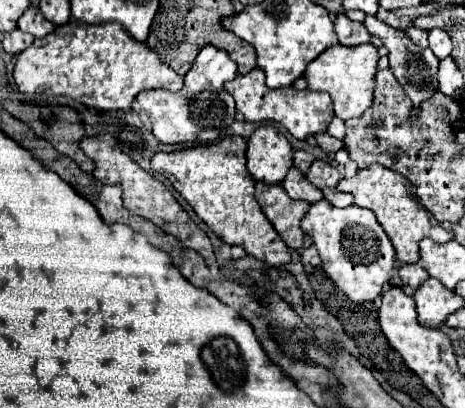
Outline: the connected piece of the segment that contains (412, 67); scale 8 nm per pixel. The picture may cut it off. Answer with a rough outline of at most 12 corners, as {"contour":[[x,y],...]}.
{"contour":[[365,16],[363,24],[389,48],[391,70],[413,104],[437,88],[429,48],[401,30]]}

